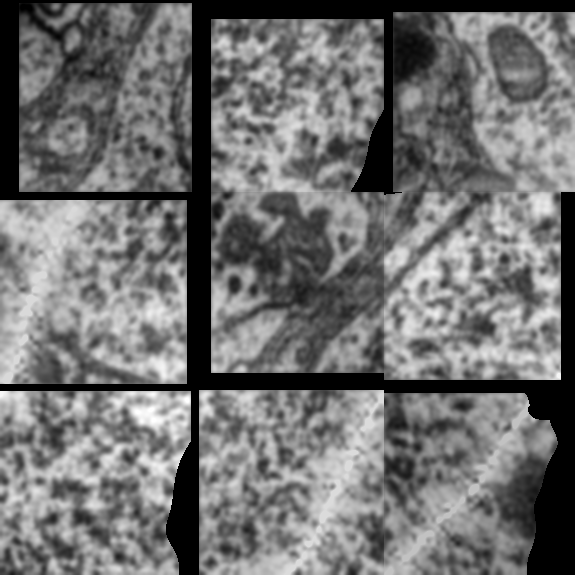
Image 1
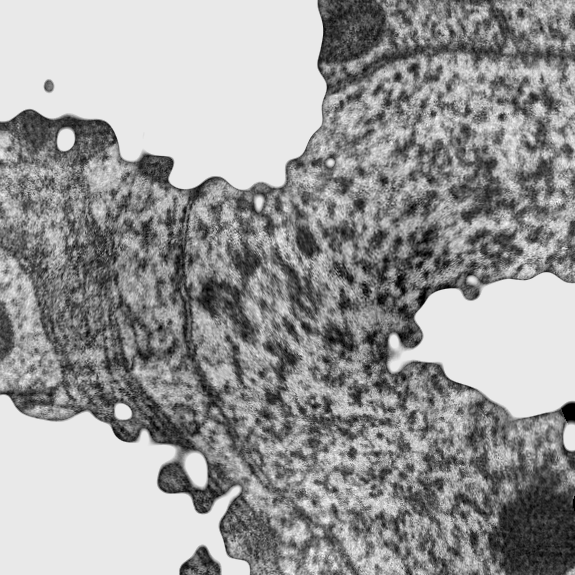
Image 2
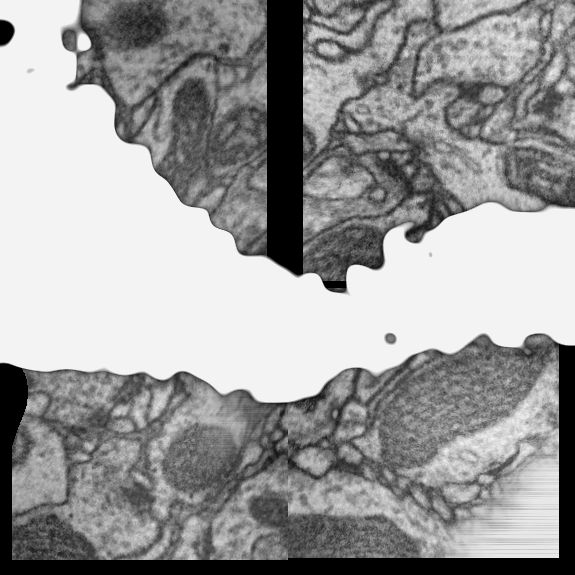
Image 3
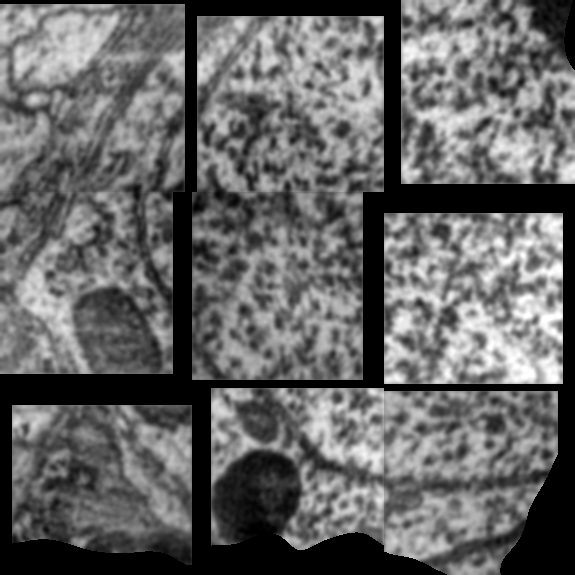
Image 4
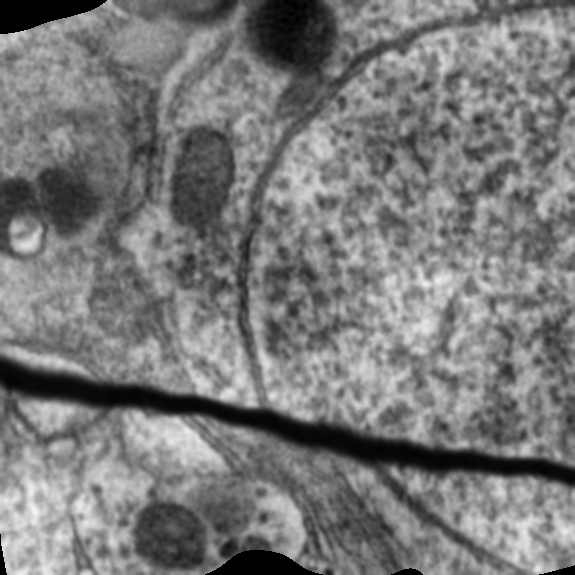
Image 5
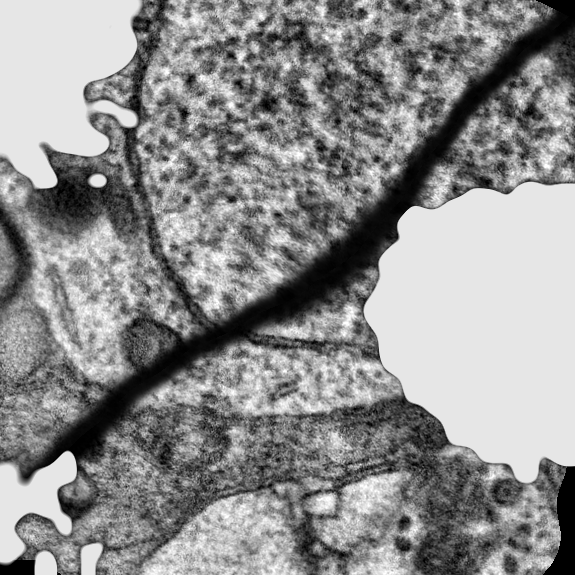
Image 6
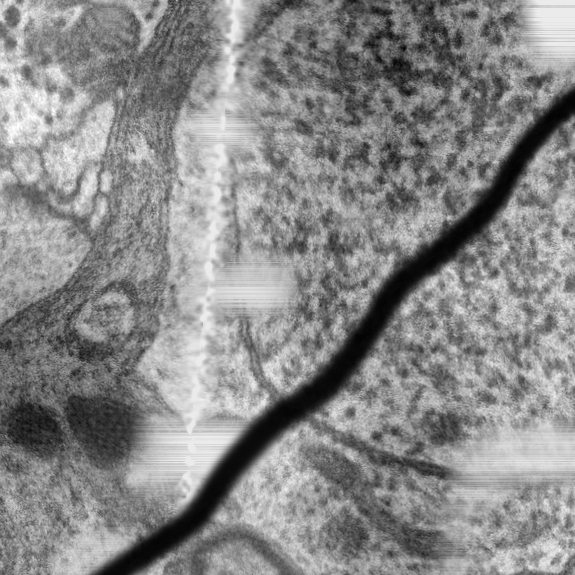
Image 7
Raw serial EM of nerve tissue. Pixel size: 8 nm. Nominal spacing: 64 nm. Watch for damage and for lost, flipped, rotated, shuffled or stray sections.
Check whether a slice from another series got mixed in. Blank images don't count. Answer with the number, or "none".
3

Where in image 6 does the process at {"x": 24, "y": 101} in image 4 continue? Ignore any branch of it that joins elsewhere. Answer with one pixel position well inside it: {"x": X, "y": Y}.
{"x": 324, "y": 504}

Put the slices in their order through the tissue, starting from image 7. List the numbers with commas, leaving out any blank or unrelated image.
7, 1, 6, 5, 4, 2

